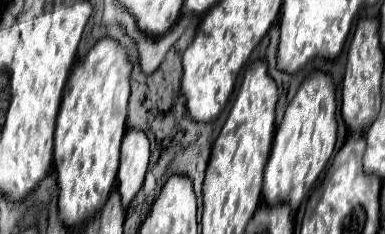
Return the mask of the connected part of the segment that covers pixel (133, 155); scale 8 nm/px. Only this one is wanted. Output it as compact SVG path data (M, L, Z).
M129 128L123 136L121 144L121 164L117 174L117 188L121 194L121 200L125 208L133 200L133 196L139 192L145 172L149 164L149 140L143 130Z

